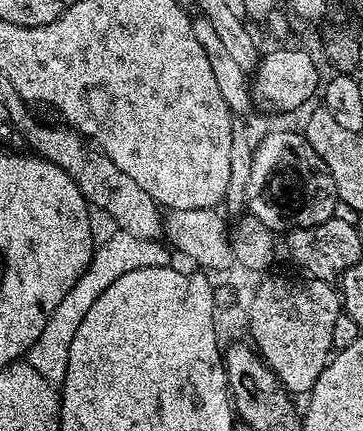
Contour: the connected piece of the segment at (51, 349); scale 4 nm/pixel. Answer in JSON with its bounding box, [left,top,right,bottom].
[27,232,170,384]

